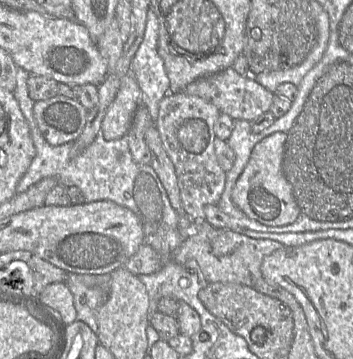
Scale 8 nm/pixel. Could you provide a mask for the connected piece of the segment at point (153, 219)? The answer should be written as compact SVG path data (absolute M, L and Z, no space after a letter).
M30 121L30 126L36 155L28 170L18 182L16 194L25 192L30 186L44 178L53 177L58 184L64 187L78 187L86 202L110 200L130 209L141 222L144 243L150 245L164 259L164 264L160 270L148 275L138 275L149 296L149 317L152 313L158 311L157 304L160 299L165 297L183 301L190 305L189 301L181 299L180 279L188 279L189 284L191 281L190 272L195 272L189 270L196 268L202 277L199 287L204 288L209 282L205 279L196 260L189 259L183 265L171 260L173 252L180 246L186 236L180 225L180 217L172 207L167 192L151 164L142 165L134 162L127 142L127 134L120 139L106 141L100 130L92 144L82 152L77 152L74 142L52 146L44 139L34 121Z

